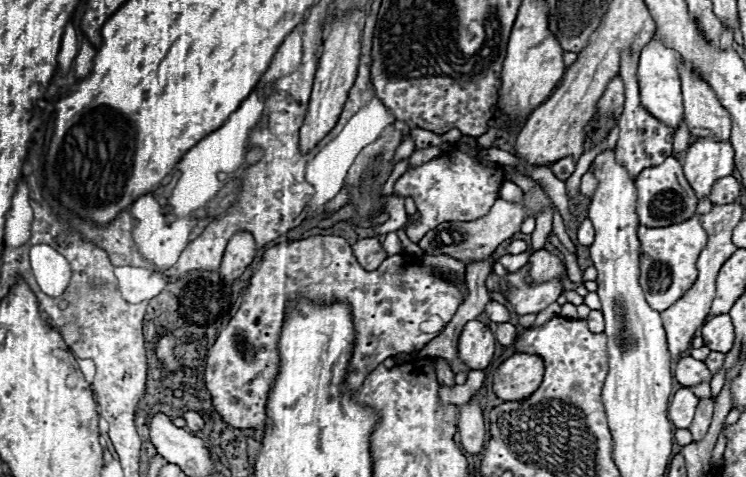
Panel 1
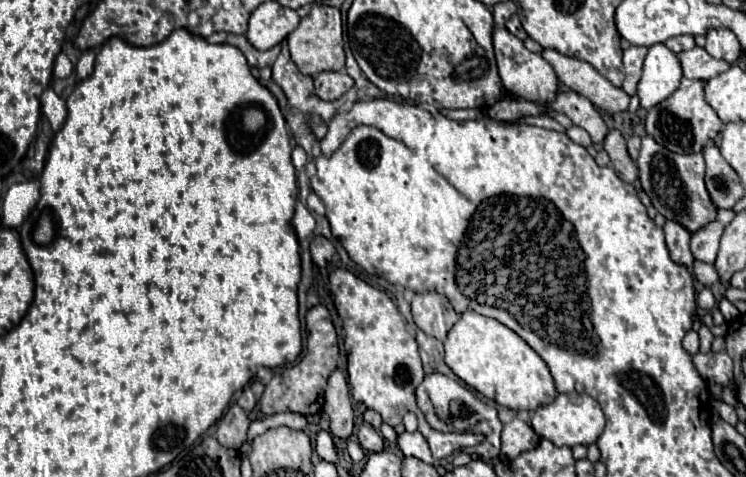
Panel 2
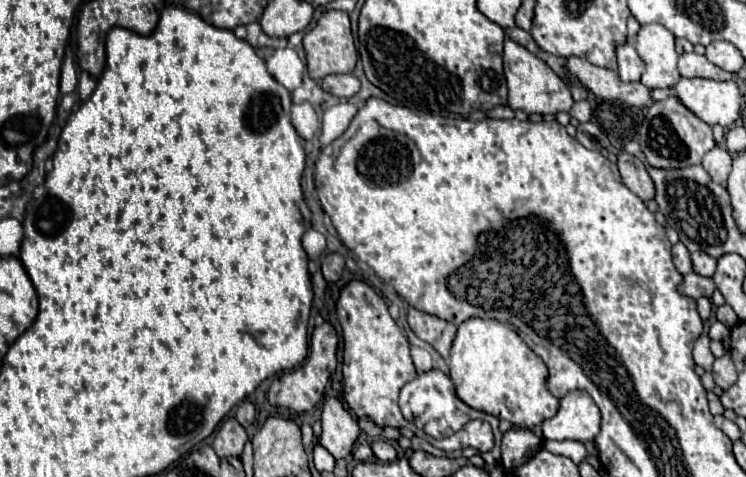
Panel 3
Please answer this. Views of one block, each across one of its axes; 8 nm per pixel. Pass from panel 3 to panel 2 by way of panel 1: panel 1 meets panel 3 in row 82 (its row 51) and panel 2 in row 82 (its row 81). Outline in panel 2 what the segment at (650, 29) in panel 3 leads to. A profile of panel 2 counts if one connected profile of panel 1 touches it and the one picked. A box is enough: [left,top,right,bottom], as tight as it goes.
[638,44,682,110]

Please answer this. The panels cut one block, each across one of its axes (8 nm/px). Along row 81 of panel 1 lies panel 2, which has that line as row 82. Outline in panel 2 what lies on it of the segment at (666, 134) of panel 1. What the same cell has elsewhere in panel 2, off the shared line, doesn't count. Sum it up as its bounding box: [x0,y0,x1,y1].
[622,46,646,96]

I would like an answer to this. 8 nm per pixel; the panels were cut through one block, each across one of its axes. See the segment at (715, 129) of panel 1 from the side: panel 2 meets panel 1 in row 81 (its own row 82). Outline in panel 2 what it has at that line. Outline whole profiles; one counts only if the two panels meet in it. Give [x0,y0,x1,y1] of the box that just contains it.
[646,78,722,154]

